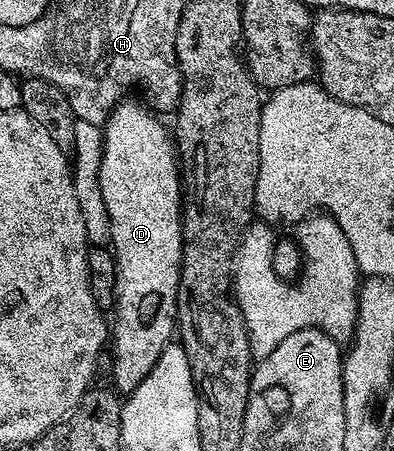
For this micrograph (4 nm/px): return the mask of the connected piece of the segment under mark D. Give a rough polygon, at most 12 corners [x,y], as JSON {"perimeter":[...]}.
{"perimeter":[[131,98],[101,128],[119,394],[176,335],[183,186]]}

